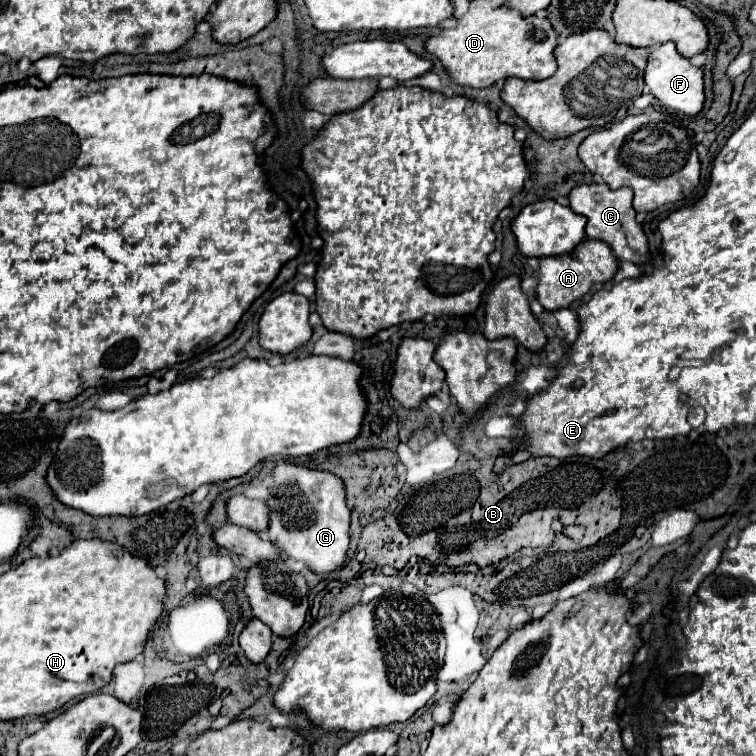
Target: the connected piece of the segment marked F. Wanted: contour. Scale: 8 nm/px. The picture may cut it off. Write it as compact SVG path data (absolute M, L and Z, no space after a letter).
M661 44L657 48L649 50L649 60L645 68L645 84L649 86L651 94L665 106L679 110L687 116L695 116L701 112L705 94L703 94L703 70L691 66L691 62L683 56L677 56L677 50L673 44Z

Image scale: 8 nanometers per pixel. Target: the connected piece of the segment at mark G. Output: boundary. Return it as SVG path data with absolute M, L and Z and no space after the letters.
M283 460L273 466L271 478L271 498L267 500L269 540L277 544L289 558L305 562L313 572L327 574L341 568L351 542L351 510L345 502L343 480L333 472L323 472Z

